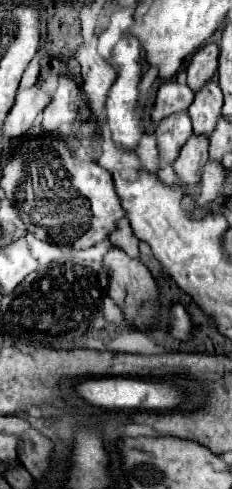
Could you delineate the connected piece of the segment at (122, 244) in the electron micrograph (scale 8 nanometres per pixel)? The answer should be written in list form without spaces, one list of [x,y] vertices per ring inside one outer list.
[[[121,218],[121,220],[117,222],[117,228],[109,234],[109,242],[111,242],[113,246],[123,248],[123,250],[125,250],[127,254],[131,254],[131,256],[139,256],[139,250],[137,250],[139,240],[135,238],[135,234],[133,234],[133,230],[131,230],[127,218]]]

